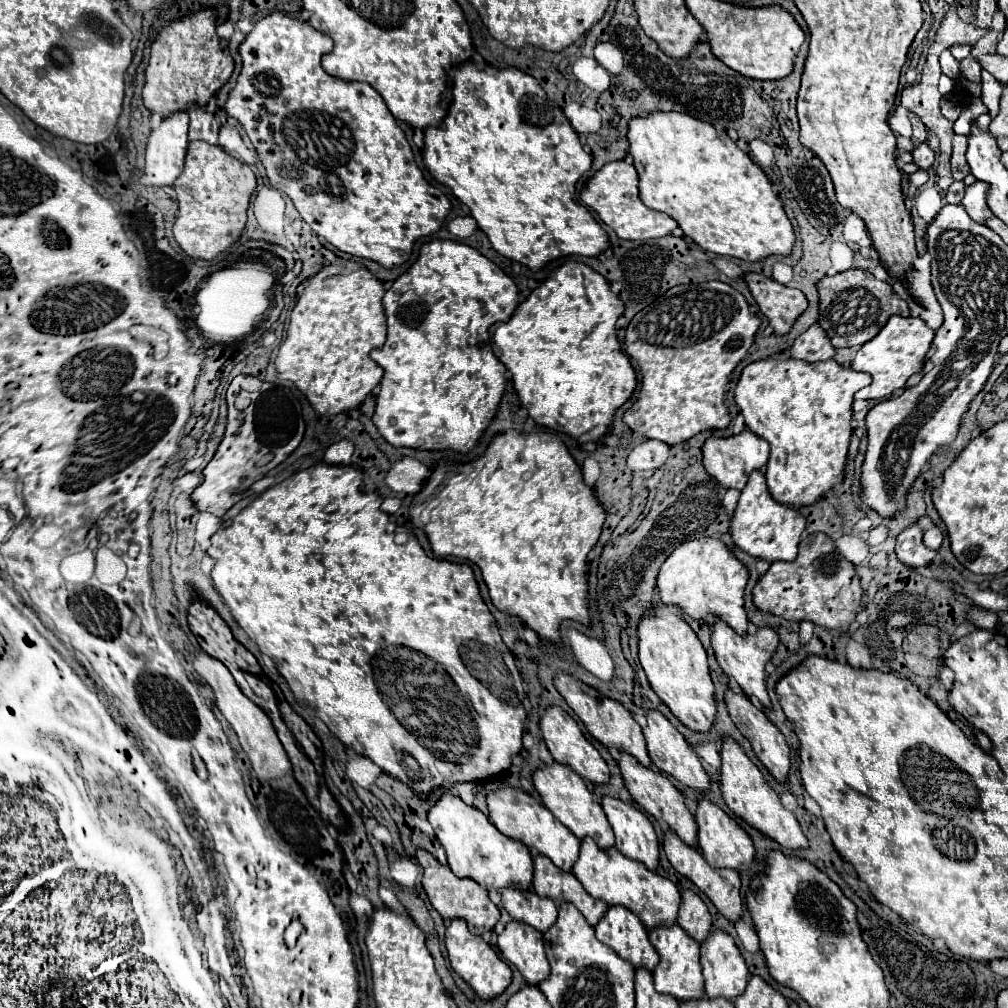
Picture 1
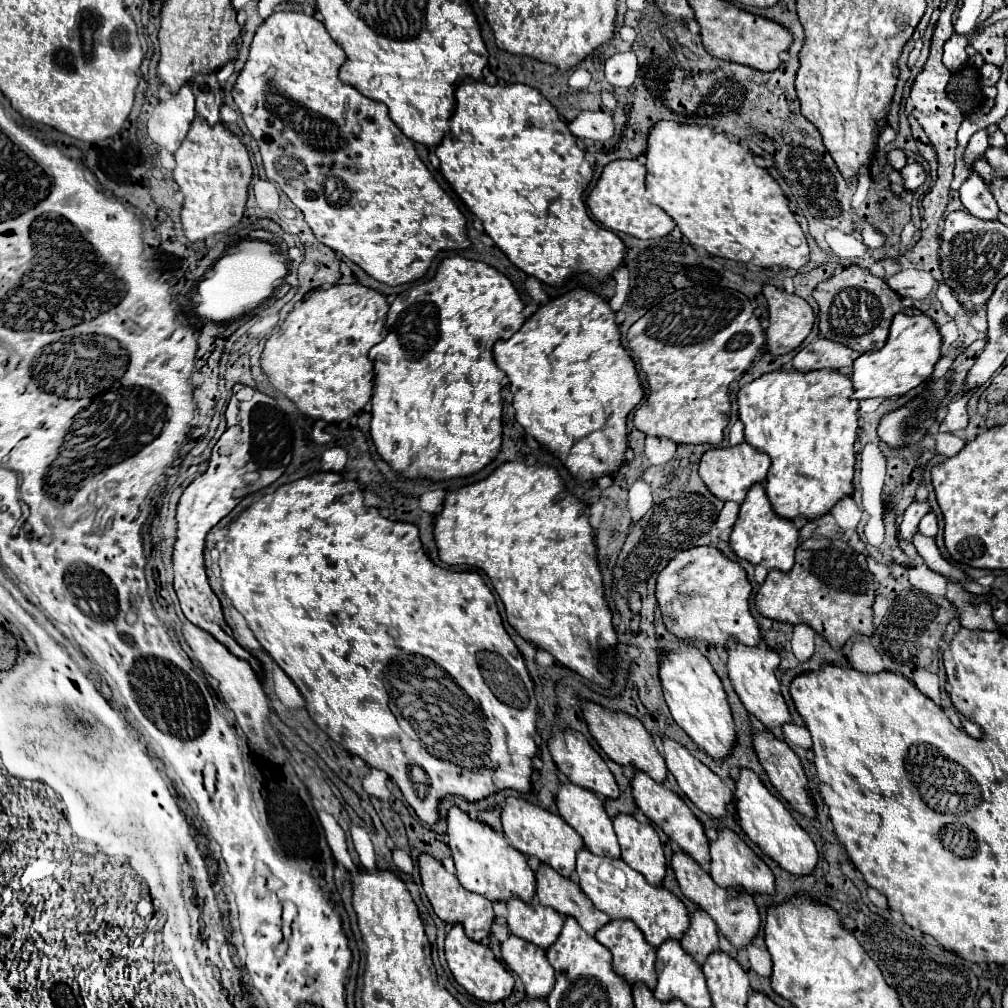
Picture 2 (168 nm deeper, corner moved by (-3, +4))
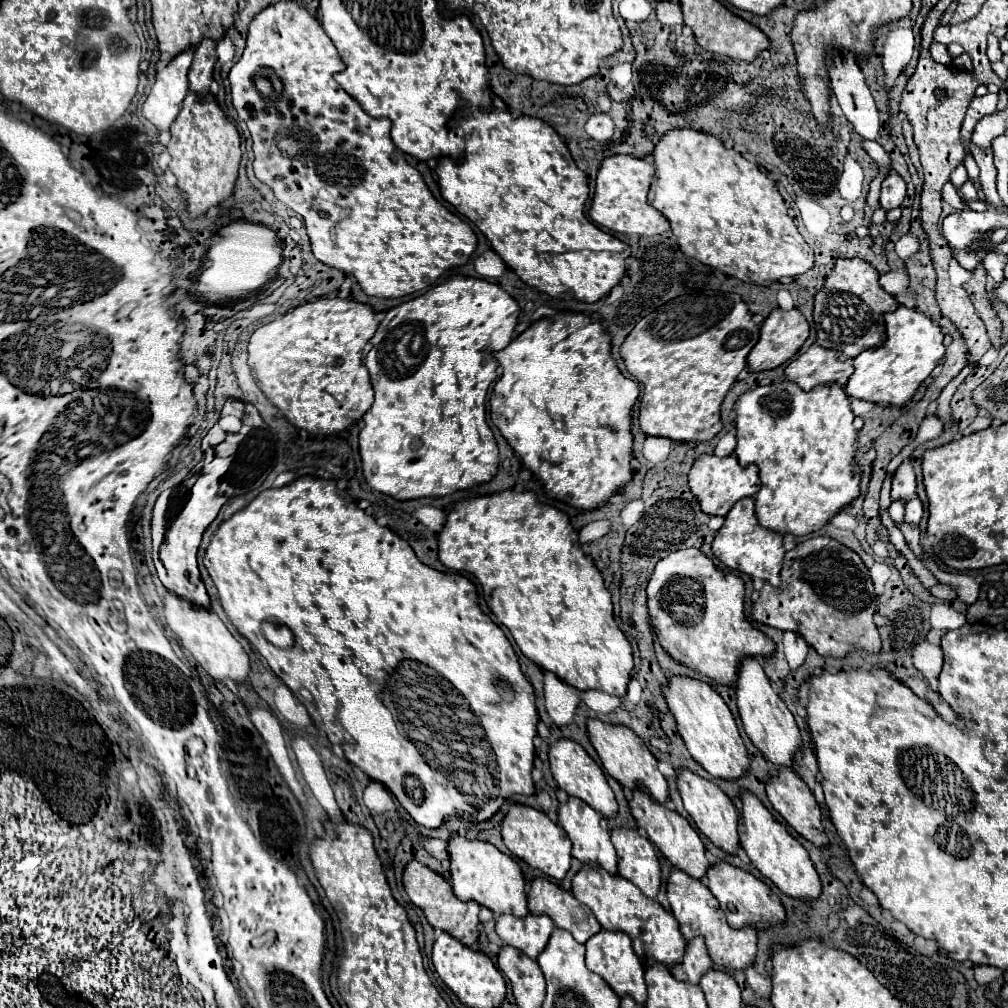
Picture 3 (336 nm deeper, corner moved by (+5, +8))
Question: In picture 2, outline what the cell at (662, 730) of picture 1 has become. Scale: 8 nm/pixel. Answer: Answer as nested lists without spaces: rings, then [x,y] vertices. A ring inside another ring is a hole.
[[[662,739],[662,753],[668,771],[676,777],[680,789],[694,801],[694,805],[702,809],[706,815],[720,819],[726,813],[726,803],[732,799],[732,791],[722,783],[722,779],[714,771],[710,771],[702,761],[698,761],[682,743],[676,743],[674,739]]]

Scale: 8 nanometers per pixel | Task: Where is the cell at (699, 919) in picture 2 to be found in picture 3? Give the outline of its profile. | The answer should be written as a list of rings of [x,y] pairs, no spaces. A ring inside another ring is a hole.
[[[696,937],[686,945],[686,953],[684,953],[684,961],[676,967],[672,967],[672,975],[674,979],[680,979],[684,983],[690,985],[698,985],[702,975],[706,971],[710,971],[714,967],[706,947],[704,947],[704,939]]]

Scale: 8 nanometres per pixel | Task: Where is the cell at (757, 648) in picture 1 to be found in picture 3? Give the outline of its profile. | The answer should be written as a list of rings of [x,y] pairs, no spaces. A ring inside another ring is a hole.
[[[756,659],[742,661],[738,681],[736,681],[736,695],[738,695],[738,709],[740,709],[744,731],[750,737],[750,741],[756,745],[756,749],[762,751],[762,755],[776,767],[792,769],[796,763],[794,755],[802,747],[802,737],[800,737],[800,731],[796,727],[792,713],[772,689],[762,665]]]

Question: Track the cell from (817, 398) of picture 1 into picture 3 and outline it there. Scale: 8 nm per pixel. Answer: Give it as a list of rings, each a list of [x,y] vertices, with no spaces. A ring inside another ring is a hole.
[[[776,381],[776,383],[770,383],[766,387],[754,387],[750,391],[746,391],[738,401],[736,401],[736,439],[738,439],[738,445],[736,445],[736,459],[738,463],[742,463],[742,467],[748,467],[748,465],[756,465],[758,467],[758,475],[760,475],[760,481],[762,481],[762,489],[756,493],[756,517],[758,517],[758,523],[764,527],[764,529],[770,529],[770,531],[776,531],[780,535],[786,535],[786,533],[792,533],[792,535],[808,535],[812,531],[818,531],[820,527],[824,527],[824,523],[828,523],[842,507],[850,505],[858,495],[860,495],[860,479],[862,479],[862,469],[860,465],[856,463],[856,429],[852,427],[852,421],[854,421],[854,413],[850,411],[850,401],[848,401],[848,395],[844,393],[844,389],[838,385],[838,383],[826,383],[822,387],[814,387],[812,391],[802,391],[796,383],[792,381]],[[772,405],[792,405],[792,409],[788,411],[774,411]]]

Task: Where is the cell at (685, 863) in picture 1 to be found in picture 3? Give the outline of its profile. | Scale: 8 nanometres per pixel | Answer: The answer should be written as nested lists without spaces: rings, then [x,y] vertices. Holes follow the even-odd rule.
[[[672,869],[672,875],[668,879],[668,901],[672,907],[672,915],[676,917],[682,937],[686,941],[692,941],[694,937],[704,937],[706,941],[706,949],[708,955],[712,957],[712,961],[716,965],[722,965],[724,969],[738,969],[744,971],[746,967],[750,967],[754,963],[756,957],[756,931],[752,927],[746,929],[732,929],[726,921],[724,911],[720,909],[716,897],[710,893],[710,889],[702,883],[692,879],[690,875],[686,875],[680,869]]]

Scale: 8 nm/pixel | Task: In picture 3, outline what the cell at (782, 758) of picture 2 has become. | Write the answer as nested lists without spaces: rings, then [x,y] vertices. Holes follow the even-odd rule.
[[[778,767],[778,775],[772,777],[772,779],[768,779],[768,783],[766,783],[766,793],[768,793],[768,799],[770,799],[772,807],[784,817],[784,821],[798,835],[802,835],[804,839],[808,839],[816,847],[828,847],[828,837],[826,837],[824,827],[822,827],[820,807],[818,807],[816,799],[812,797],[808,785],[794,771],[784,769],[784,767]]]

